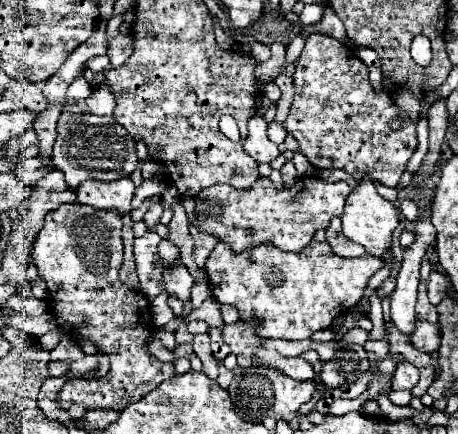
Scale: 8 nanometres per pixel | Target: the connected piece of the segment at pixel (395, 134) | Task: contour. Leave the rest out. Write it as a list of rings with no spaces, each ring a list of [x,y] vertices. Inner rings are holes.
[[[314,33],[306,39],[306,47],[296,63],[294,71],[294,99],[284,123],[284,129],[292,133],[300,145],[300,151],[308,157],[308,161],[318,169],[342,169],[350,173],[354,179],[362,179],[370,175],[380,181],[380,169],[384,167],[404,167],[408,159],[414,155],[418,139],[416,125],[402,113],[390,95],[376,95],[368,81],[368,67],[356,57],[356,51],[346,47],[342,41],[332,39],[328,35]],[[402,119],[400,131],[394,131],[388,121]]]

